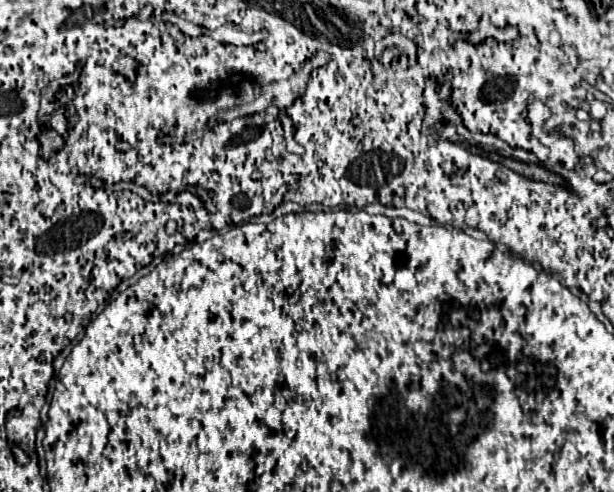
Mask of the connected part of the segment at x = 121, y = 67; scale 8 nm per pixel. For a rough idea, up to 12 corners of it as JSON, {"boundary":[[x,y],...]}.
{"boundary":[[121,57],[113,64],[116,73],[134,83],[136,62]]}

